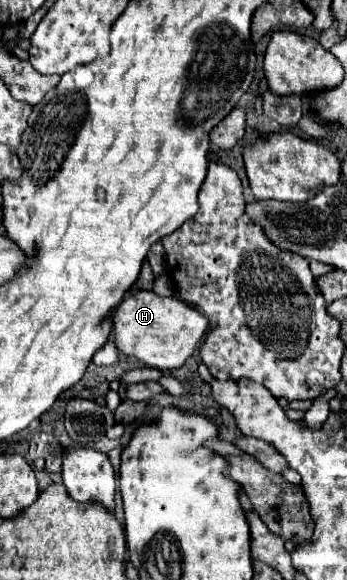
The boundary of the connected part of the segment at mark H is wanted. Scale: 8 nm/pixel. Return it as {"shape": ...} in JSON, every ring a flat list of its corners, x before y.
{"shape":[[136,291,128,295,112,315,118,351,132,355,156,369,176,369,196,351,210,323,208,317,186,305,178,297,162,297,154,291]]}

